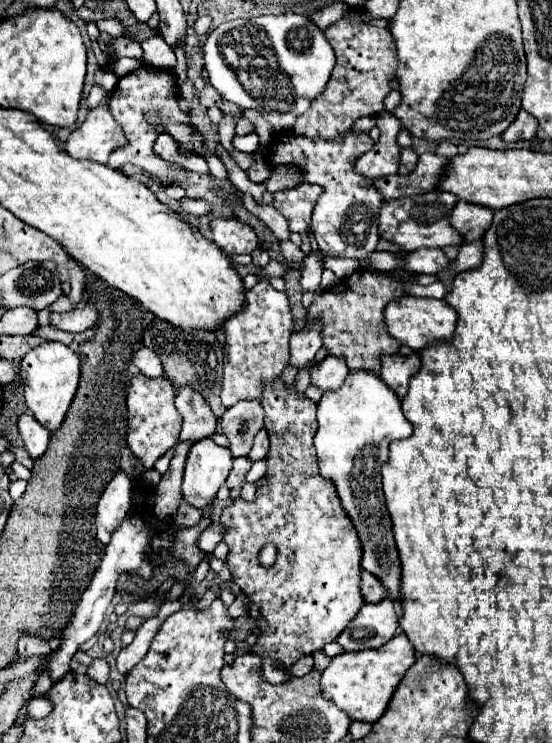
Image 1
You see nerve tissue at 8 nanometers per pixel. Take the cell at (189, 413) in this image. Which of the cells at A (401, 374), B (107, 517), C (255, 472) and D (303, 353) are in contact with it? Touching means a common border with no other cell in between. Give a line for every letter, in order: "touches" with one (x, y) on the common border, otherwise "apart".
A: apart
B: apart
C: apart
D: apart

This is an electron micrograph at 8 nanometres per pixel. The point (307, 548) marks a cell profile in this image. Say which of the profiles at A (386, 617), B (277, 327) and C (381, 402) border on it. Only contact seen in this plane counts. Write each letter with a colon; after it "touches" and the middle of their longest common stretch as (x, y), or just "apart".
A: touches (350, 621)
B: touches (266, 385)
C: touches (335, 489)

